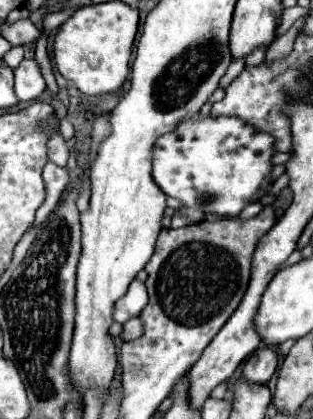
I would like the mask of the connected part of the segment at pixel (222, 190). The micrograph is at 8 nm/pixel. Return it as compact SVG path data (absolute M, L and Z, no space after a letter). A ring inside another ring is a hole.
M230 115L192 117L154 143L152 177L164 195L182 201L184 207L220 217L238 217L246 205L268 195L274 153L272 135L252 131L244 119Z

